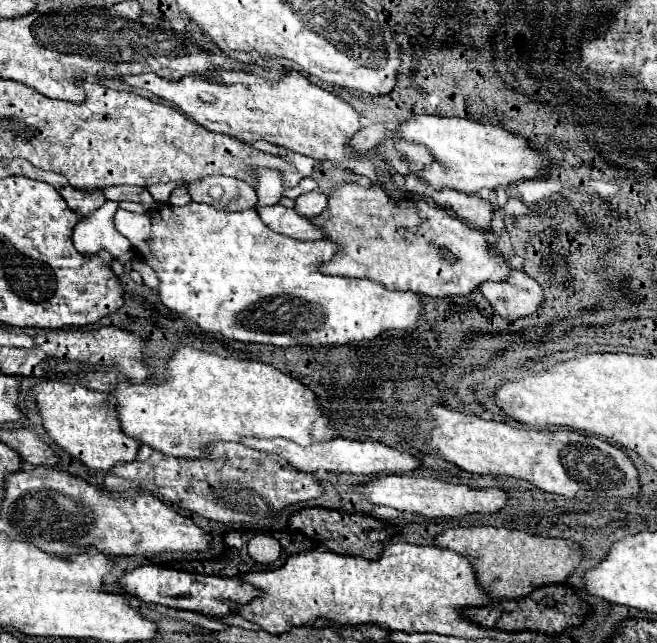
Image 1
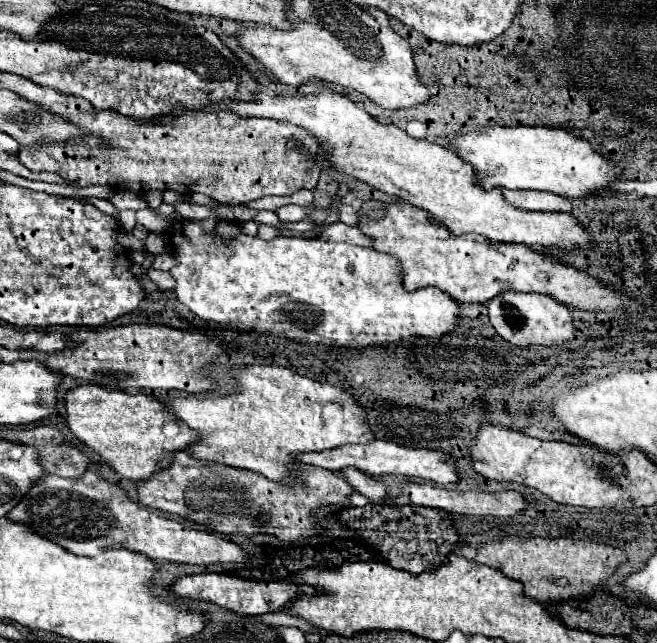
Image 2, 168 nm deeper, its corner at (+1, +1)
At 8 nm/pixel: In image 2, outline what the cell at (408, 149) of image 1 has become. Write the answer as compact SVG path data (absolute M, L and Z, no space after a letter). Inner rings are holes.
M329 89L319 91L319 95L303 97L257 93L257 99L259 101L253 103L227 101L219 107L225 111L235 111L243 117L269 117L307 129L321 141L323 149L333 149L329 155L331 169L345 173L347 179L365 181L383 193L395 195L433 213L455 235L479 233L491 243L521 243L529 247L537 245L559 249L585 249L593 243L593 239L585 233L585 227L571 213L525 211L507 203L501 189L485 191L475 177L473 165L463 161L457 153L431 141L413 139L395 125L381 125L359 105L339 93Z

